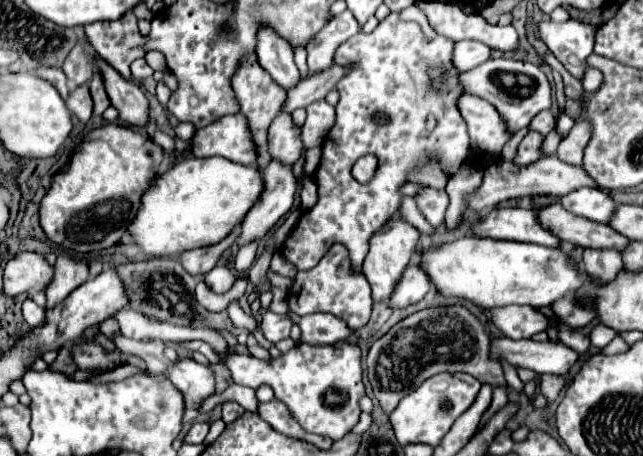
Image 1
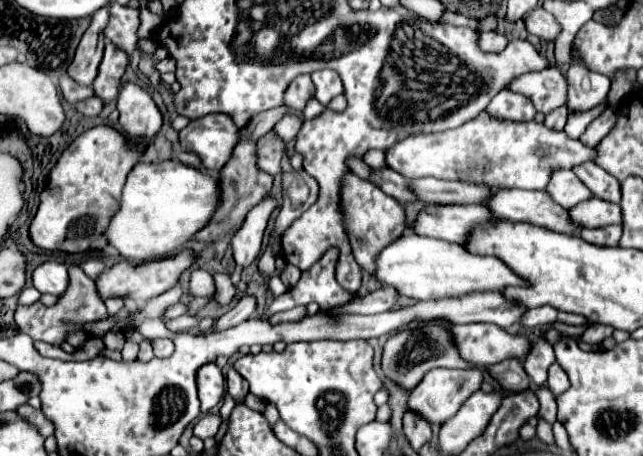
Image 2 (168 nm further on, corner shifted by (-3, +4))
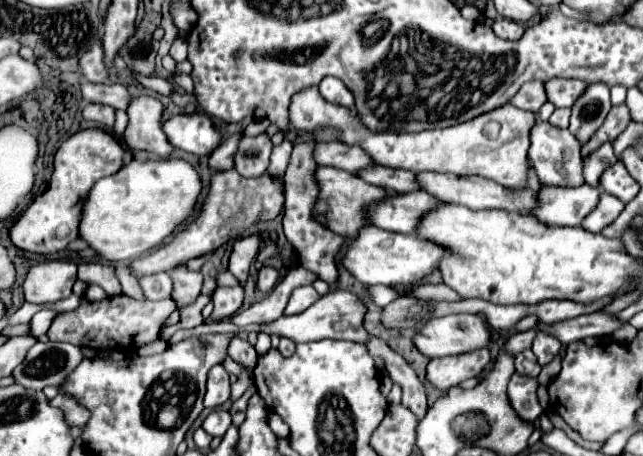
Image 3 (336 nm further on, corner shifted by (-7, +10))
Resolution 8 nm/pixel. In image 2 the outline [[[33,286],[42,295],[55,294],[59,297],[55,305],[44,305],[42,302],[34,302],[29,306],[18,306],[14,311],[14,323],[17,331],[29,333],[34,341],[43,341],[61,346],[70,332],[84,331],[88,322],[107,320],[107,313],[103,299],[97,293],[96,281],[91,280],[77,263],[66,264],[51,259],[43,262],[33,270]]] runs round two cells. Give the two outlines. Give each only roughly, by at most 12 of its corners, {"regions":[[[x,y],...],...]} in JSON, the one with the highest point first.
{"regions":[[[51,259],[33,270],[42,295],[61,296],[70,284],[69,264]],[[77,263],[55,305],[14,311],[17,331],[61,346],[70,332],[107,320],[103,299]]]}

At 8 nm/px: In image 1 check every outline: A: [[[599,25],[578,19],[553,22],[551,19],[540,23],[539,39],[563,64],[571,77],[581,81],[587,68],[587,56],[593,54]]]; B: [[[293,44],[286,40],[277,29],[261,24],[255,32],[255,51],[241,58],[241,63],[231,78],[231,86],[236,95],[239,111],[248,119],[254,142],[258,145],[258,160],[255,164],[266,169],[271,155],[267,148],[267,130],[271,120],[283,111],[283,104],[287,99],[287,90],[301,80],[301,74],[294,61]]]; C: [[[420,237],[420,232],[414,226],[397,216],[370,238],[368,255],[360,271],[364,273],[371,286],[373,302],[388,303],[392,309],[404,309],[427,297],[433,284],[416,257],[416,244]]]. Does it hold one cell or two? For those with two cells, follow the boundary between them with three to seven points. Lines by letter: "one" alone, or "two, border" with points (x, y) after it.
A: one
B: two, border (255, 50), (257, 61), (286, 90)
C: two, border (416, 257), (404, 269), (388, 302)

